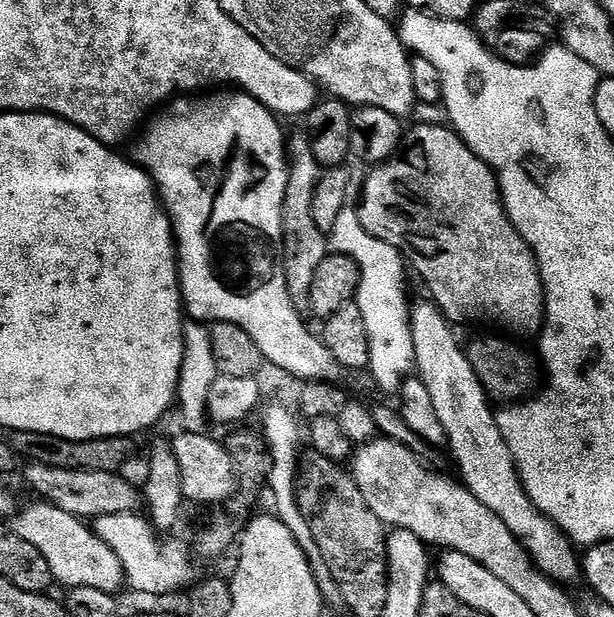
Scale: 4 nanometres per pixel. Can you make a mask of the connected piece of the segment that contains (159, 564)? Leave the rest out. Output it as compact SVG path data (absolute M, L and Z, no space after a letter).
M139 513L119 514L102 516L94 522L95 534L110 544L114 556L122 560L125 583L140 594L172 594L183 586L191 587L197 581L193 551L189 547L187 550L180 542L164 542L160 546L161 535L156 527L147 517L140 517Z

